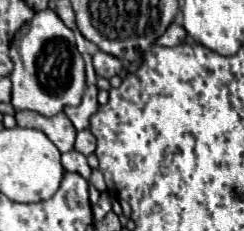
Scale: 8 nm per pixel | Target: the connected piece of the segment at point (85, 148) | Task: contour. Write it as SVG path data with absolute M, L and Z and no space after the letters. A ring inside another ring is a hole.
M88 129L78 131L78 135L76 135L76 143L74 143L74 149L80 151L82 155L90 155L90 153L94 153L94 149L96 149L94 135L92 135Z

